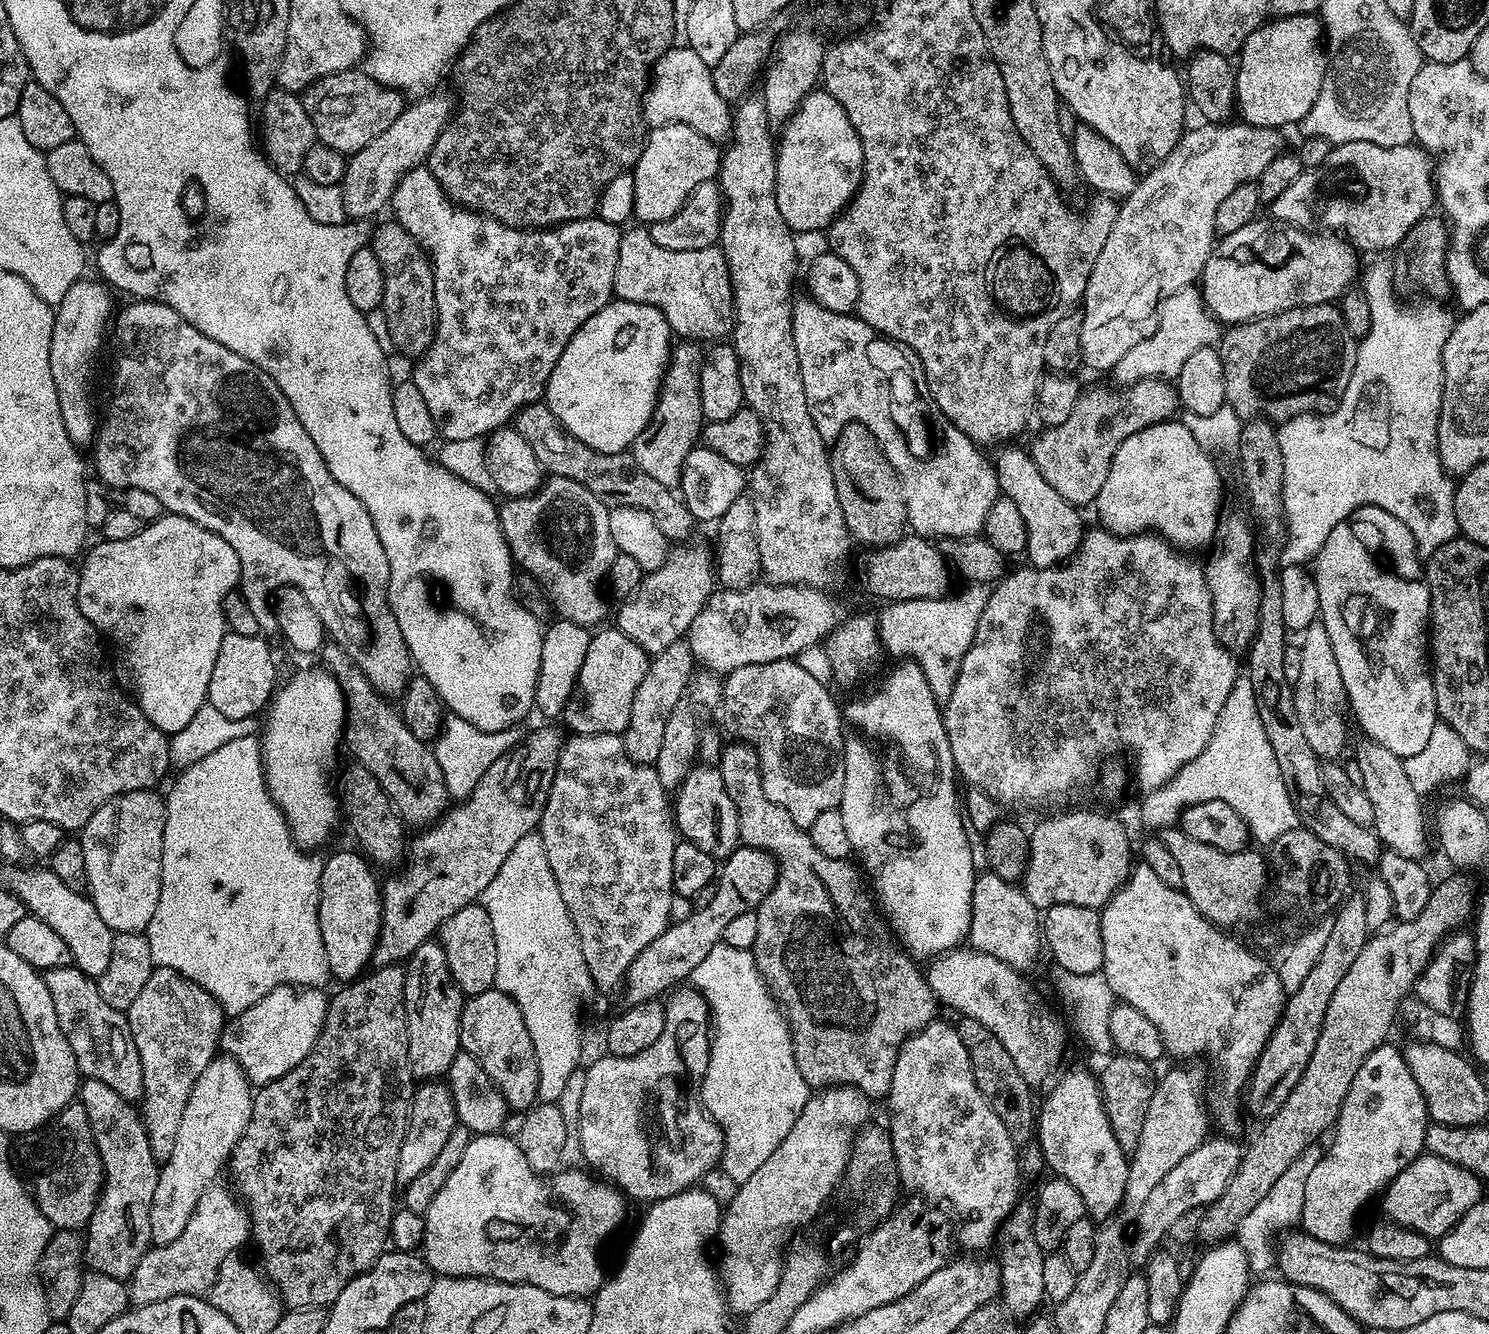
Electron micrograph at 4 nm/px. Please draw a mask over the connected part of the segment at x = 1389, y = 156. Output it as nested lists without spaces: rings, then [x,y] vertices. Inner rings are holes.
[[[1351,140],[1335,145],[1322,166],[1305,169],[1271,204],[1271,217],[1305,230],[1322,226],[1341,232],[1361,253],[1395,250],[1411,228],[1433,211],[1436,182],[1431,158],[1415,143],[1387,148]]]

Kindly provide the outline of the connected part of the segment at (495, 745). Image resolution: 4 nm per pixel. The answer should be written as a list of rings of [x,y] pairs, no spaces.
[[[453,714],[445,715],[444,724],[440,728],[440,735],[434,741],[434,751],[438,758],[438,766],[442,766],[442,778],[446,778],[446,790],[453,801],[465,800],[478,786],[482,774],[490,770],[501,758],[520,743],[522,732],[519,727],[504,728],[500,732],[487,732],[470,722],[466,718]]]

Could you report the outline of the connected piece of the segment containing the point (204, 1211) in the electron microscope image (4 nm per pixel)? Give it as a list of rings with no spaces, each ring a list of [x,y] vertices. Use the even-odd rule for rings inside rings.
[[[213,1183],[198,1198],[186,1230],[174,1242],[149,1247],[142,1262],[134,1270],[132,1279],[127,1281],[128,1294],[133,1305],[153,1304],[175,1296],[203,1297],[218,1278],[218,1270],[228,1256],[233,1255],[244,1242],[248,1242],[252,1231],[252,1221],[248,1209],[231,1191]]]

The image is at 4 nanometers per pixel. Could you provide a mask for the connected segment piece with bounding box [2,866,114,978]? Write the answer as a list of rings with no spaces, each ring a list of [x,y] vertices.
[[[12,866],[7,870],[3,887],[9,892],[13,892],[16,897],[24,903],[25,909],[31,915],[37,916],[42,922],[46,922],[46,926],[51,926],[54,931],[62,938],[62,942],[66,942],[66,946],[70,946],[70,954],[72,955],[72,964],[80,972],[85,972],[87,976],[99,978],[106,970],[110,963],[111,946],[114,937],[113,930],[110,926],[106,926],[106,922],[102,922],[102,914],[98,914],[98,910],[92,905],[91,899],[84,892],[75,892],[70,890],[70,886],[66,886],[60,879],[58,874],[52,872],[51,867],[44,868],[24,868],[25,866]]]

